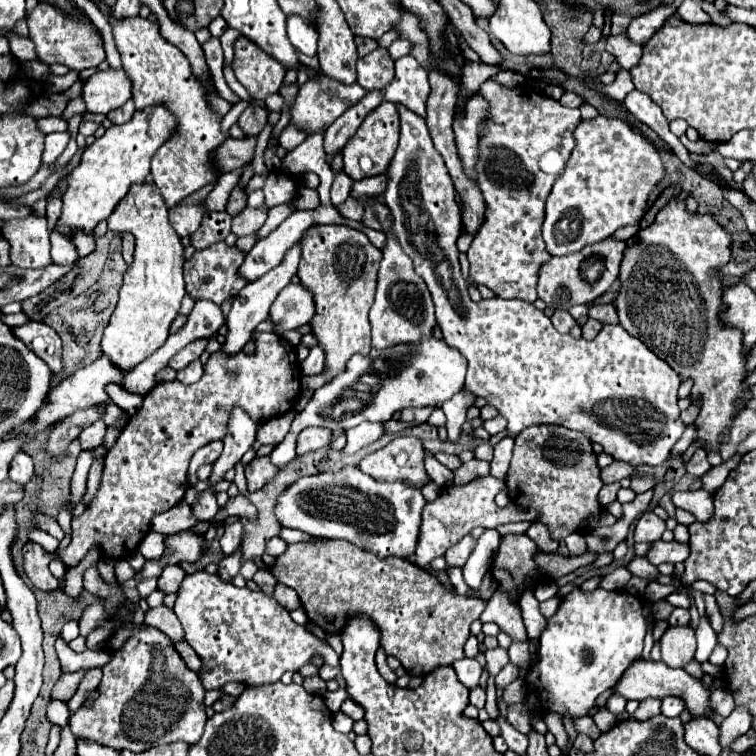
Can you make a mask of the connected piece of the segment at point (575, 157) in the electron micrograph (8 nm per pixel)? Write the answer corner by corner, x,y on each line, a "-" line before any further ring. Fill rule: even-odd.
598,113
594,119
582,119
574,131
576,147
566,163
564,173
556,179
550,197
546,201
546,219
542,235
552,255
566,255
584,249
586,245
608,239
616,229
626,225
638,225
644,217
644,209
650,193
666,175
666,167
660,159
660,151
638,135
624,119
606,117

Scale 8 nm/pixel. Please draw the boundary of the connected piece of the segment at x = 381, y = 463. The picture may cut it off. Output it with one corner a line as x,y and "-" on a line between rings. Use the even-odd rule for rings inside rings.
396,437
384,449
364,457
358,467
376,481
402,481
416,489
430,481
424,469
424,447
416,437

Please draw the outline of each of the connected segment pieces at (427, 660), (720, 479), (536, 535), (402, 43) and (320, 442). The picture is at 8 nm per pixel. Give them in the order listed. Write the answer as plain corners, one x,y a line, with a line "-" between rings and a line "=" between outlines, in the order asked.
318,539
318,543
288,545
286,553
276,559
272,573
258,569
253,580
270,597
277,585
276,579
296,589
308,617
320,623
326,633
338,633
350,613
368,613
382,633
380,645
388,655
394,655
412,677
424,677
436,667
462,659
470,625
486,609
486,601
446,591
432,573
406,559
378,559
348,541
=
736,453
734,457
730,457
728,461
720,463
718,467
712,467
708,473
702,475
702,487
704,487
708,493
714,493
714,491
726,481
726,477
730,475
730,471
738,467
738,461
740,461
740,459
742,459
742,455
=
532,523
530,529
526,531
526,535
540,547
540,551
546,551
546,553
556,553
558,551
558,541
550,537
546,525
=
396,39
390,47
388,47
392,59
400,59
402,55
408,55
410,53
410,41
406,39
=
308,427
298,435
298,455
306,455
310,451
322,449
330,445
332,441
332,431
326,427

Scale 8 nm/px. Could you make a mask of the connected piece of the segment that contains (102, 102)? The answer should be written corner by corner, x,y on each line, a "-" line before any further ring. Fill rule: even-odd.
124,69
94,73
82,87
82,101
90,113
108,113
130,99
130,79

